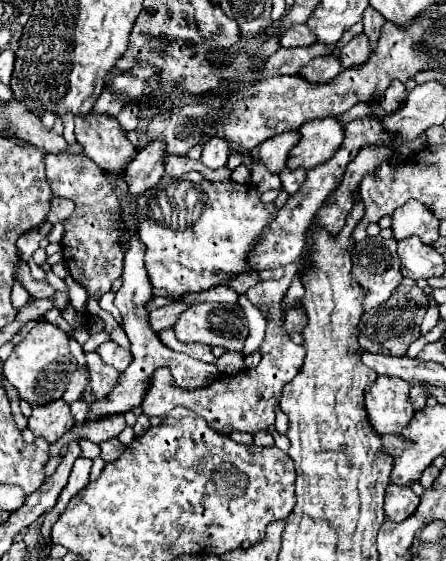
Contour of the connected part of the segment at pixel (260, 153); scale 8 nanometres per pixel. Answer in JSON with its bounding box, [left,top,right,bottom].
[249,132,299,174]

